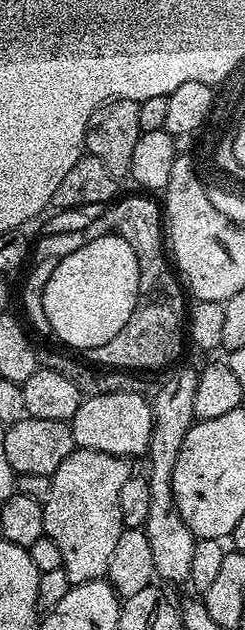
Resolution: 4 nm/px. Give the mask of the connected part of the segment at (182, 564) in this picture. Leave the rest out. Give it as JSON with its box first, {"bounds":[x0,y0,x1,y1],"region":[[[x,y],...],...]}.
{"bounds":[143,365,198,583],"region":[[[177,365],[168,372],[165,380],[160,380],[156,395],[152,396],[153,436],[149,442],[147,460],[149,471],[147,478],[151,489],[151,510],[147,513],[147,521],[143,528],[147,541],[151,541],[151,554],[155,557],[156,578],[166,579],[169,583],[189,583],[191,573],[191,556],[195,553],[197,539],[187,529],[183,517],[173,500],[171,477],[175,473],[175,461],[179,457],[179,449],[183,449],[183,437],[194,425],[195,385],[198,368]]]}

